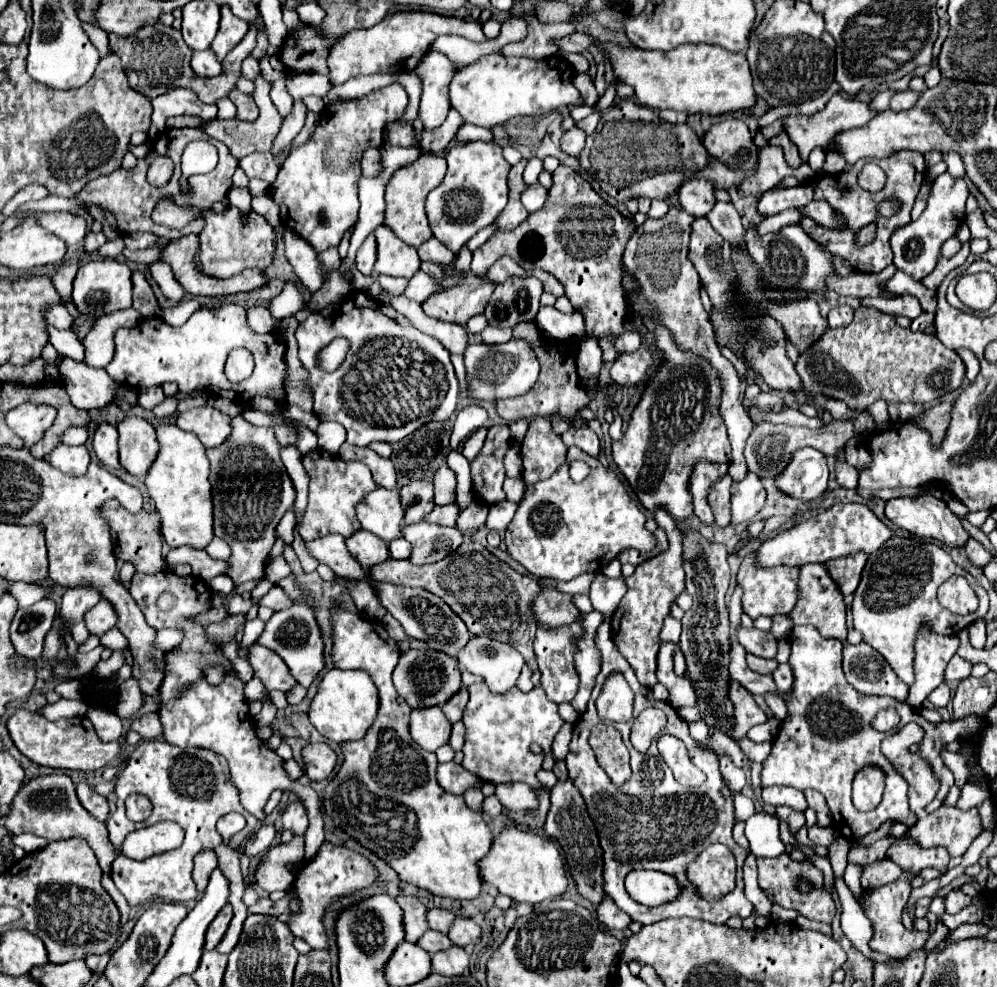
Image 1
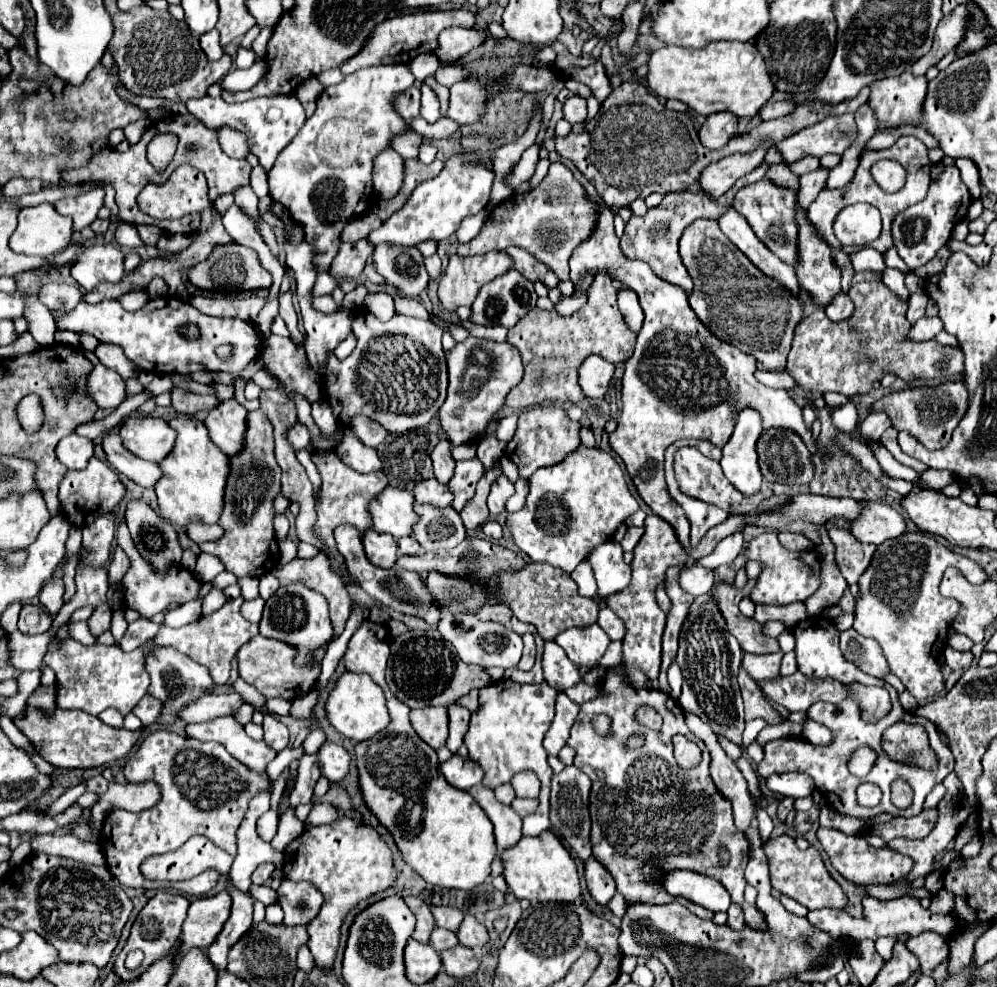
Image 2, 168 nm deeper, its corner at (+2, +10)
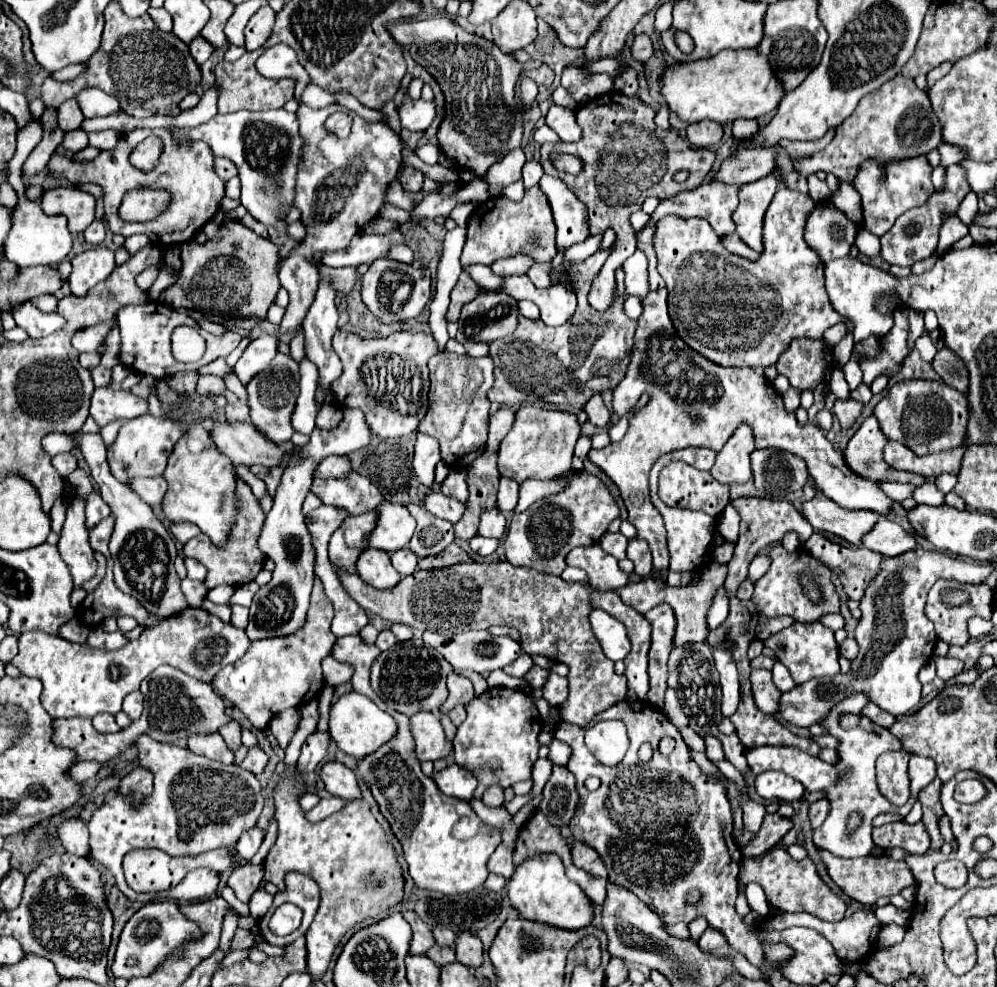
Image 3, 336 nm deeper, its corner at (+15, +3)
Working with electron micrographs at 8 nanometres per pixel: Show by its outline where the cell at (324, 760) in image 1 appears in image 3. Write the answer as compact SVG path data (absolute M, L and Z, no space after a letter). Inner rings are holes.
M339 761L325 763L321 769L321 779L325 783L325 789L335 797L341 797L347 801L355 801L363 797L361 787L357 783L357 775Z

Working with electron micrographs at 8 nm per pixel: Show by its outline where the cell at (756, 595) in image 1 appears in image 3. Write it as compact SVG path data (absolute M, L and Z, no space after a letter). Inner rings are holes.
M775 545L771 551L769 551L769 557L773 559L771 561L771 567L769 571L755 583L755 593L753 593L753 603L757 607L757 611L765 617L777 617L777 615L789 615L793 617L795 621L799 623L813 623L817 619L821 619L823 615L827 613L839 613L841 609L841 601L839 601L839 595L837 595L837 589L831 581L831 569L825 567L823 563L819 563L813 555L809 555L807 551L801 549L801 555L799 551L793 551L789 553L783 545ZM799 573L813 573L817 577L817 581L821 581L821 587L823 587L823 593L825 593L825 601L821 605L813 605L803 593L801 593L801 585L797 585L797 575Z

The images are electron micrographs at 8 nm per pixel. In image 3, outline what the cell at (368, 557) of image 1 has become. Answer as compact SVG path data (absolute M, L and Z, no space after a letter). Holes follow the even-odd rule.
M371 547L361 553L357 561L357 575L375 589L393 589L401 581L401 575L391 565L389 553L381 553L381 549Z

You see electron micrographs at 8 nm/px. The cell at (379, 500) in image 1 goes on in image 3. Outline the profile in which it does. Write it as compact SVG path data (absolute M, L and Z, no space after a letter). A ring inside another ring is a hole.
M385 501L377 509L379 521L377 529L373 529L369 537L369 545L375 549L383 549L387 553L395 553L409 545L411 535L415 531L415 521L405 505Z

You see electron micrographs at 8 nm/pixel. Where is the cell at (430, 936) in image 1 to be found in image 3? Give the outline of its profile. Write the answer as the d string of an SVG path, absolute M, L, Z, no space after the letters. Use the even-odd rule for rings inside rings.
M433 945L433 949L429 949L427 955L429 955L439 967L457 961L457 957L455 957L455 949L445 949L445 947L439 947L439 945Z

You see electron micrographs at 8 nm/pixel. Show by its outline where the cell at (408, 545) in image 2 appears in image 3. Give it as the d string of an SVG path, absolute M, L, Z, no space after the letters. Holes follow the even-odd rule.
M405 547L405 549L397 551L397 553L393 553L391 555L391 561L393 561L393 567L399 571L399 575L401 577L407 577L407 575L411 575L411 573L417 571L419 557L409 547Z

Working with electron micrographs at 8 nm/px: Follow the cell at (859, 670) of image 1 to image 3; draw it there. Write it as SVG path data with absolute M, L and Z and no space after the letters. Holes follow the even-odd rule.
M847 637L847 639L839 645L839 651L841 651L841 655L843 655L843 657L847 657L847 659L851 661L853 657L857 657L857 651L859 651L857 641L855 641L855 639L851 639L851 637Z

